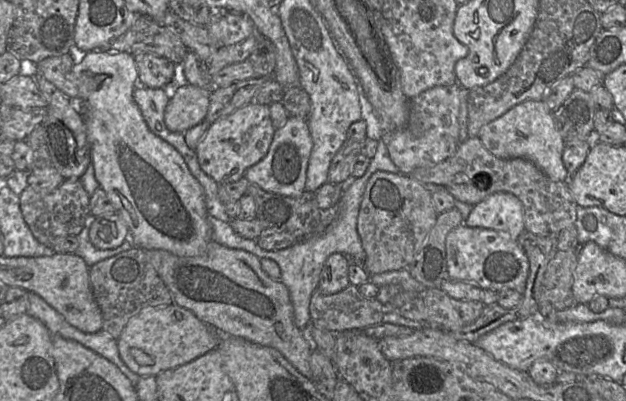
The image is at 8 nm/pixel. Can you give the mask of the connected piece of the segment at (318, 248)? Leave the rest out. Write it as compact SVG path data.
M379 139L375 155L371 158L365 173L359 178L352 178L337 203L337 215L335 220L319 234L311 234L305 239L299 239L288 248L277 251L266 251L260 248L254 239L246 239L236 233L230 223L223 222L208 215L211 227L211 239L220 245L232 249L240 249L256 255L259 259L269 258L275 261L280 268L280 281L287 287L294 309L294 323L304 332L310 325L309 303L313 292L318 288L321 269L326 259L333 253L342 253L351 256L356 265L362 265L365 259L359 234L357 232L357 218L360 204L365 191L366 183L376 171L400 174L397 166L389 157L387 147L382 139Z

